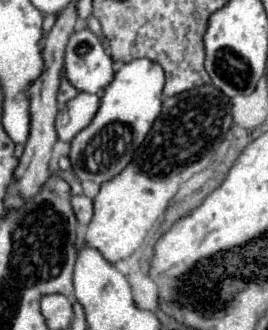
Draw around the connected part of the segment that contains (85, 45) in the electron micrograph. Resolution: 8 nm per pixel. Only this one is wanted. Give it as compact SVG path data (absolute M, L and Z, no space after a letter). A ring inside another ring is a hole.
M88 28L70 36L66 46L66 80L80 92L104 90L114 76L112 58L106 54L102 42Z

